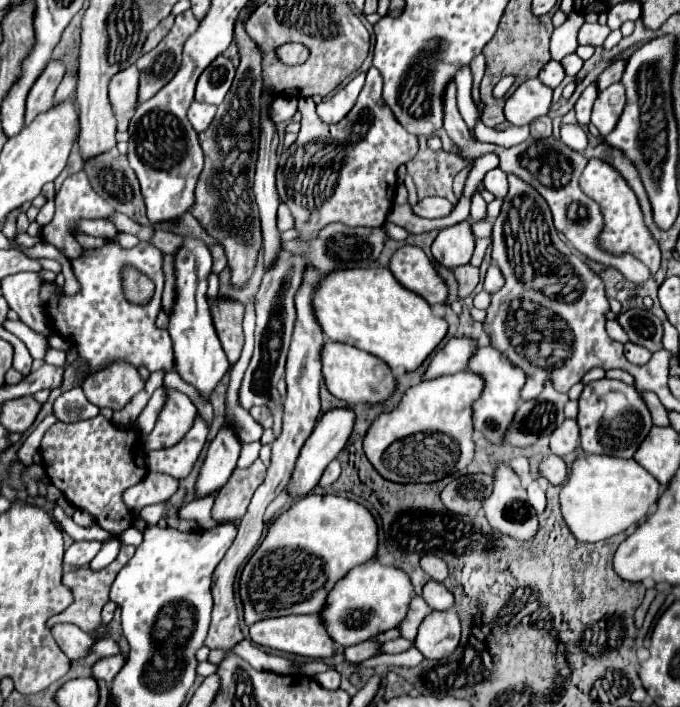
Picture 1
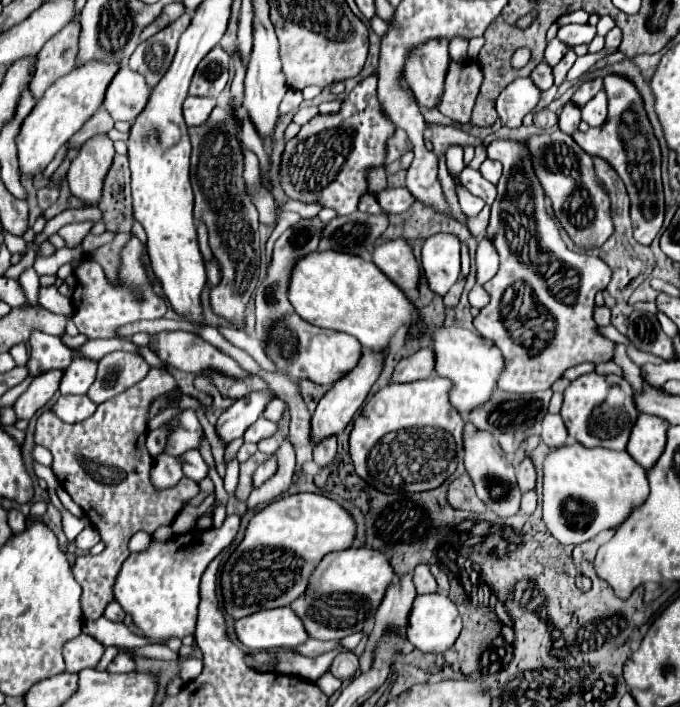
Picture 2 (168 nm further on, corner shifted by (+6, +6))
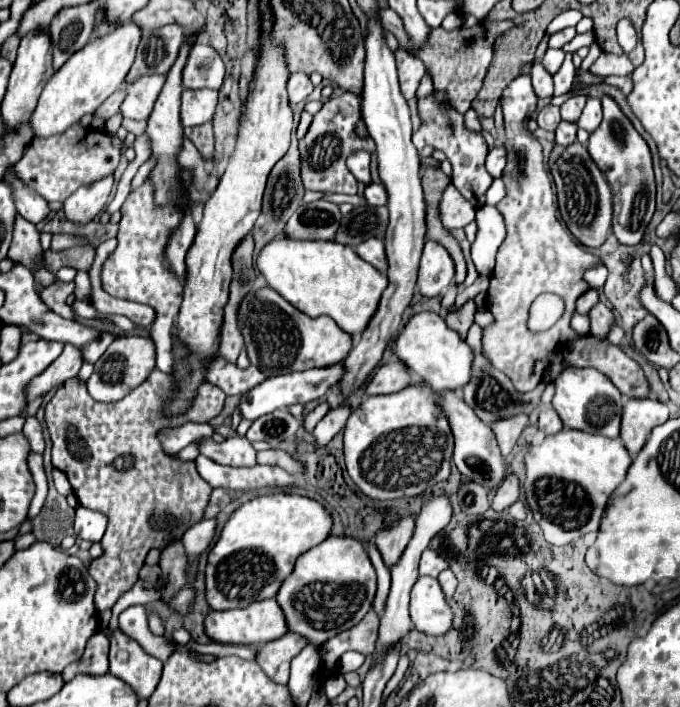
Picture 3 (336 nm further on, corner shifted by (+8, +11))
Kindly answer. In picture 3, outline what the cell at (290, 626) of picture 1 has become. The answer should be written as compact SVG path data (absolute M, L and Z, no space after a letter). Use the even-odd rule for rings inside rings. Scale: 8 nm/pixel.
M275 599L255 601L243 609L227 609L227 611L209 611L205 617L205 635L217 643L227 645L261 645L273 641L275 637L283 637L287 633L287 623L283 623L283 611L275 605Z

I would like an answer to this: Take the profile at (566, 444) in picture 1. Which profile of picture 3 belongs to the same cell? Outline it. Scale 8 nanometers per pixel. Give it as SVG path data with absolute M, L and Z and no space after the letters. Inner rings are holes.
M543 409L541 411L541 415L539 415L539 429L545 435L553 435L553 433L559 433L563 429L563 423L561 423L559 415L555 413L555 409Z

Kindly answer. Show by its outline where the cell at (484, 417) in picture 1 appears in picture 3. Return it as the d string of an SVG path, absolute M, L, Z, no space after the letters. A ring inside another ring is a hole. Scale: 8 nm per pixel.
M431 311L413 315L391 343L395 357L431 389L461 389L471 379L471 347L461 337L447 329L445 319Z

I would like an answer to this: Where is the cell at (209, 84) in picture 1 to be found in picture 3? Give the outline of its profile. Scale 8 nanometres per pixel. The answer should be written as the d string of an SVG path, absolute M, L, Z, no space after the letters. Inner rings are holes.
M197 41L183 67L183 87L187 89L219 89L225 77L225 65L219 53L205 41Z

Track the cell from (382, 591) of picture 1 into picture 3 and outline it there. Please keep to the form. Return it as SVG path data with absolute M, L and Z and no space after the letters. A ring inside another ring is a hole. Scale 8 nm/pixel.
M327 537L299 555L293 573L281 583L275 601L285 615L287 629L319 647L339 631L355 627L371 609L375 591L377 577L363 543L353 537Z

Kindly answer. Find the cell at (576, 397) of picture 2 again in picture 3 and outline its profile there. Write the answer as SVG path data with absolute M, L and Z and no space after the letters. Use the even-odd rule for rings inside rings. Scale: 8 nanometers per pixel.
M567 367L553 383L555 383L553 409L559 413L565 427L587 431L587 433L601 433L605 437L619 435L623 395L619 393L619 389L615 389L609 377L589 367L587 369Z

